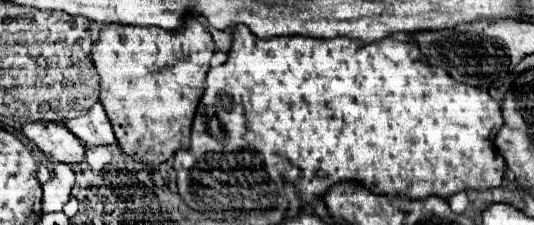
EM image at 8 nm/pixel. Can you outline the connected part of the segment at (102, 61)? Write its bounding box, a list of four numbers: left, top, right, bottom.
[93,17,215,165]

